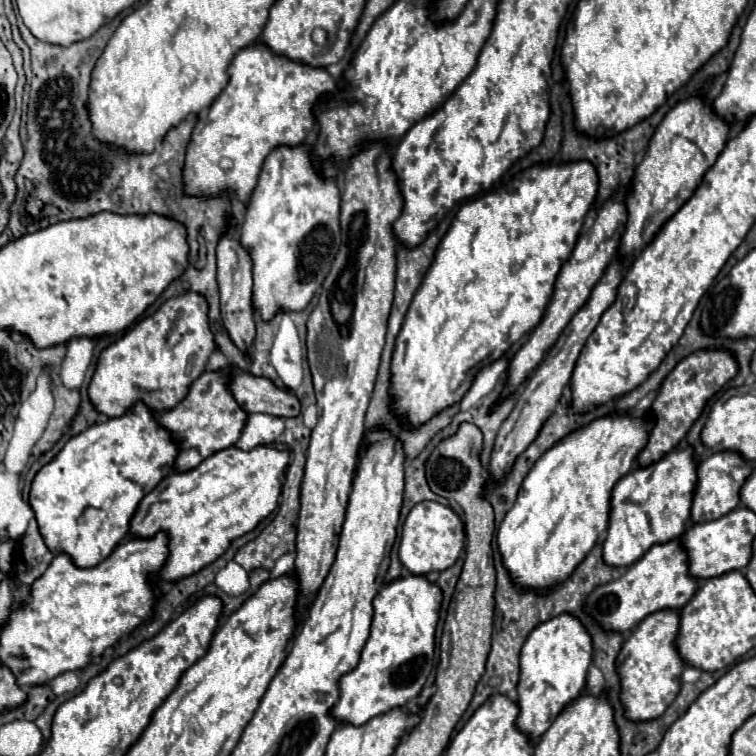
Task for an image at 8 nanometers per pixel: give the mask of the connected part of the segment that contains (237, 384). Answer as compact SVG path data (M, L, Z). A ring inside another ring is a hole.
M234 373L232 395L248 413L266 413L276 417L300 415L300 399L292 391L276 387L266 377L256 377L252 373Z

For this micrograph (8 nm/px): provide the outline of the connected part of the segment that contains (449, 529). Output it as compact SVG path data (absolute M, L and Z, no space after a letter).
M422 501L412 507L402 527L400 561L412 575L428 575L432 571L444 571L456 563L466 545L464 523L456 511L438 501Z

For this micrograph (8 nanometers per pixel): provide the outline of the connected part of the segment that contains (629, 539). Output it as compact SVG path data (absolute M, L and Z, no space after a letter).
M694 447L672 449L660 461L648 467L636 467L624 475L612 491L610 525L604 547L604 561L612 567L626 567L638 561L654 543L678 539L686 531L692 499L698 483L698 463Z

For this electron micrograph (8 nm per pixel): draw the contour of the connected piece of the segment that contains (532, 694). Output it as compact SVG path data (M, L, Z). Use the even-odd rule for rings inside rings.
M562 613L534 627L520 653L520 715L516 719L518 729L528 733L532 741L542 737L550 729L550 723L554 723L558 711L562 711L566 703L570 703L584 691L590 663L592 637L588 635L584 623L576 615Z

